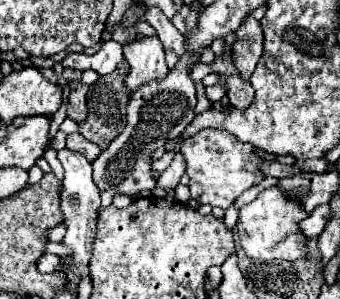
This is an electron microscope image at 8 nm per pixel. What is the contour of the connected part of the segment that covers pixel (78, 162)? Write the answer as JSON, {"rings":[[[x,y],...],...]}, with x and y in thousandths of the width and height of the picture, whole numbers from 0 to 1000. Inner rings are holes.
{"rings":[[[200,495],[171,502],[171,535],[188,555],[188,642],[182,642],[182,709],[188,709],[188,749],[200,756],[188,816],[212,829],[218,843],[218,903],[235,923],[259,923],[259,876],[271,856],[271,809],[282,783],[282,702],[294,696],[294,635],[271,602],[271,548],[241,528],[241,515],[212,508]]]}

